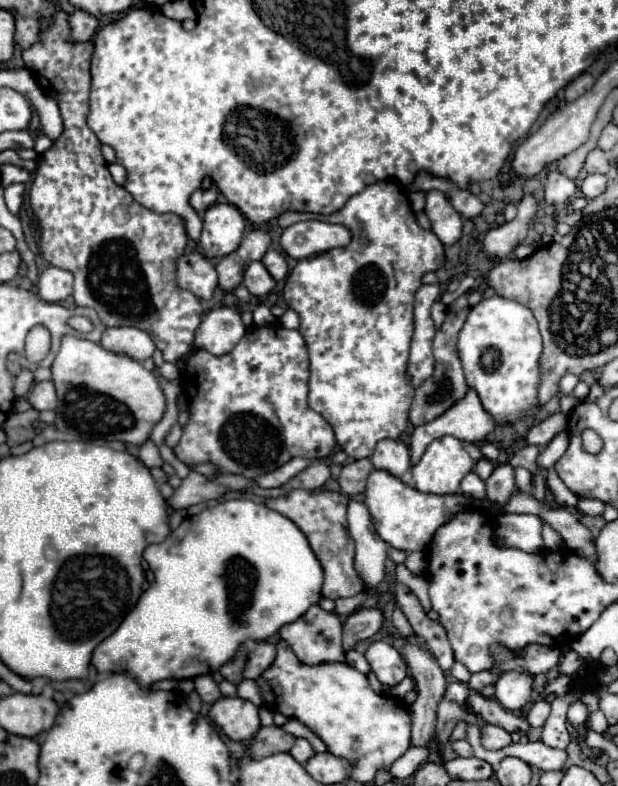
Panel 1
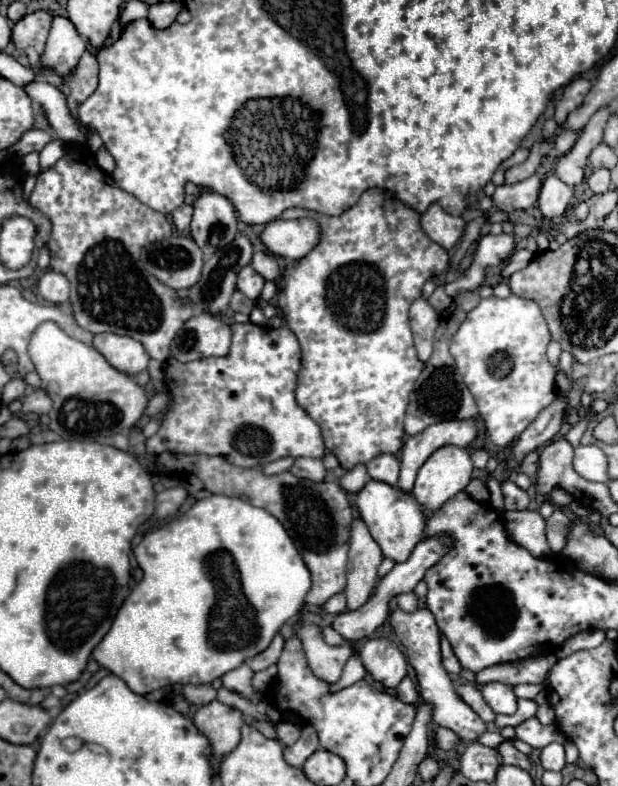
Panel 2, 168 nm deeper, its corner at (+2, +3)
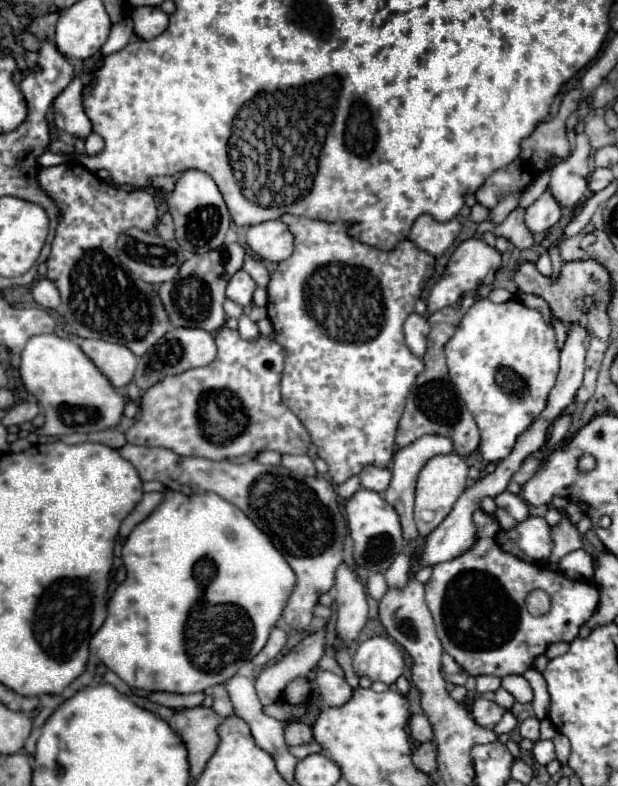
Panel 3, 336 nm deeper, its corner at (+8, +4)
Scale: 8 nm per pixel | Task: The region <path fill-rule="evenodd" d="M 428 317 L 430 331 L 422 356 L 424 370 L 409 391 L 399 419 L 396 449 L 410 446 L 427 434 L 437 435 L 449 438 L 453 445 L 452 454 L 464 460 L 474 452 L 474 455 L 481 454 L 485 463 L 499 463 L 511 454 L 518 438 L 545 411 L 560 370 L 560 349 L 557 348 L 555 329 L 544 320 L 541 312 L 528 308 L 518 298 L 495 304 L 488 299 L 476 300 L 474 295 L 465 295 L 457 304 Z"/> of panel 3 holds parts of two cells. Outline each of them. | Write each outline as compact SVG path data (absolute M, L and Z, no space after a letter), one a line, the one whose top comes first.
M465 295L457 304L447 306L428 316L430 331L426 351L422 356L424 370L417 376L415 384L409 391L402 418L399 419L395 435L396 449L410 446L418 438L429 434L449 438L453 445L452 454L457 454L464 460L469 459L467 456L471 452L474 452L474 455L477 454L480 443L479 428L473 415L464 405L464 400L458 397L454 389L444 354L447 341L455 335L457 326L459 326L463 316L475 301L474 295Z
M518 298L501 304L477 299L463 316L455 335L447 341L444 354L454 389L479 428L478 456L481 454L485 463L501 462L511 454L518 438L545 411L549 393L555 387L560 370L560 349L553 325L544 320L541 312L528 308Z

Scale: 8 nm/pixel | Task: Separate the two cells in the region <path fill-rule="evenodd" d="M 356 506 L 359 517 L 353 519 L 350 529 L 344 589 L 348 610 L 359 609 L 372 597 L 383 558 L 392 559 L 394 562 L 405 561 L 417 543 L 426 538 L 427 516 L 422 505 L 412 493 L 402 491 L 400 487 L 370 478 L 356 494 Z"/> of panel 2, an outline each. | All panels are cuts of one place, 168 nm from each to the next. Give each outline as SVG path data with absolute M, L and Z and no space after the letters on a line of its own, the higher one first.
M370 478L370 481L356 494L356 506L373 539L381 547L384 558L392 559L394 562L405 561L417 543L426 538L427 516L422 505L412 493L402 491L400 487L393 487L389 483Z
M361 516L353 519L349 546L344 594L348 610L354 610L372 597L384 555Z

